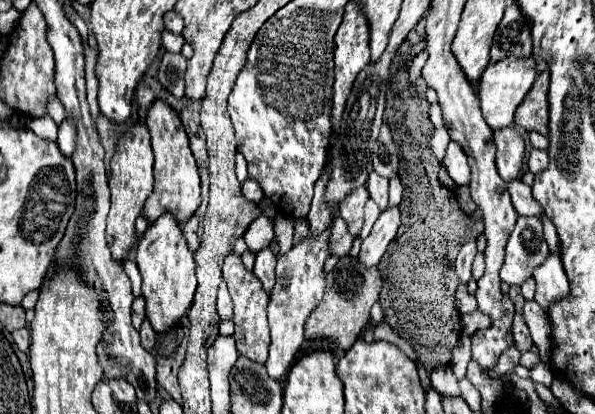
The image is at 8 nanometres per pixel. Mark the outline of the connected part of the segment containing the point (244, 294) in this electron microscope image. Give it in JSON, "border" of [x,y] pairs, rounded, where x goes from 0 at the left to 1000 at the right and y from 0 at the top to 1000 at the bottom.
{"border":[[[387,611],[376,626],[373,669],[376,669],[383,703],[390,713],[390,727],[393,727],[393,785],[397,785],[393,814],[397,814],[400,853],[417,862],[420,872],[447,877],[450,833],[454,833],[454,800],[450,800],[450,775],[447,775],[450,708],[440,698],[440,684],[434,679],[434,669],[424,655],[410,650],[410,635],[407,635],[403,616],[397,616],[397,611]]]}

